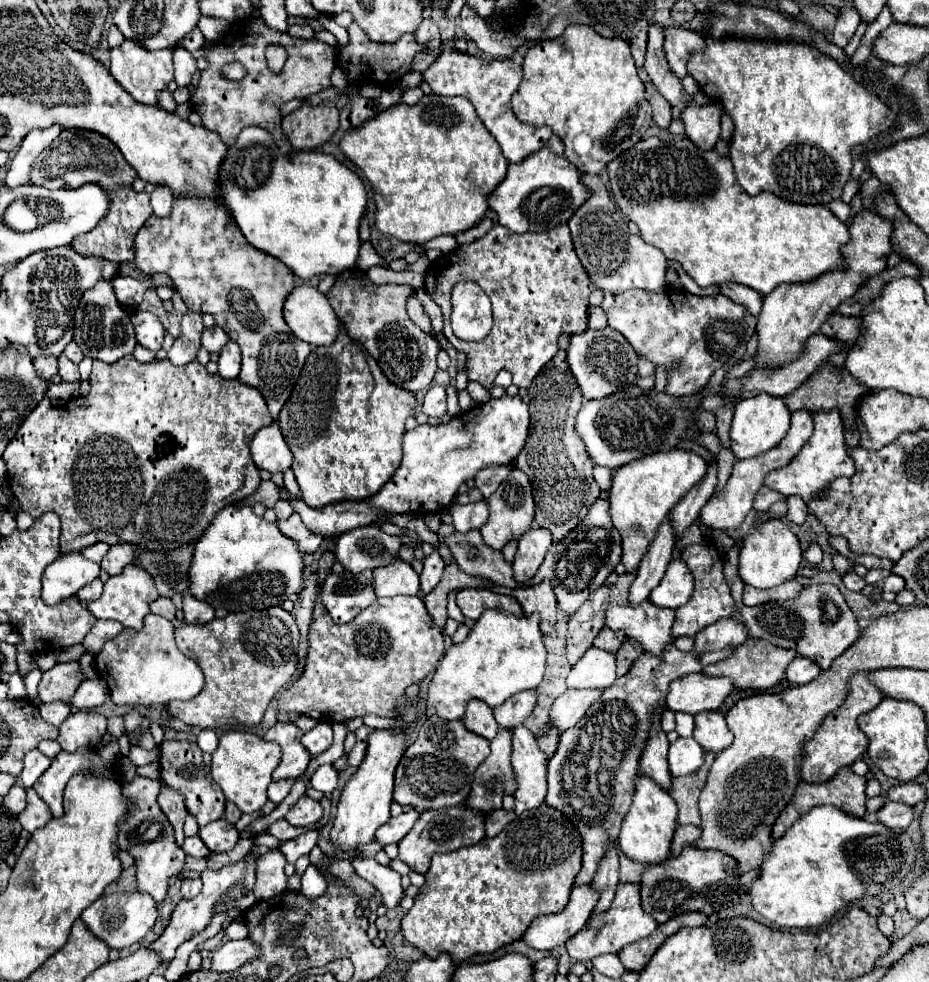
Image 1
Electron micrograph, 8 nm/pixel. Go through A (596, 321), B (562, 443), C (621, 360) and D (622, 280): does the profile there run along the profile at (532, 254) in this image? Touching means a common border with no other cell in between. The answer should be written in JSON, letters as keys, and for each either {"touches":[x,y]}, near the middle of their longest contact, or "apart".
{"A":{"touches":[587,315]},"B":{"touches":[542,368]},"C":{"touches":[579,332]},"D":{"touches":[578,257]}}

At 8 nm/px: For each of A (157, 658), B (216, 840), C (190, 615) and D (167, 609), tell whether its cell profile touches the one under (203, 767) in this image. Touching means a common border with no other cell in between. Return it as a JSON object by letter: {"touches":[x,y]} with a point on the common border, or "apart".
{"A":"apart","B":{"touches":[212,821]},"C":"apart","D":"apart"}

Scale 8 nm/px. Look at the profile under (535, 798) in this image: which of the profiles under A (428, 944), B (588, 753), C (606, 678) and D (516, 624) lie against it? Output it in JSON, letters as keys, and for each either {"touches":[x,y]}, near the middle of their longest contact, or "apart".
{"A":{"touches":[529,809]},"B":{"touches":[546,781]},"C":"apart","D":"apart"}

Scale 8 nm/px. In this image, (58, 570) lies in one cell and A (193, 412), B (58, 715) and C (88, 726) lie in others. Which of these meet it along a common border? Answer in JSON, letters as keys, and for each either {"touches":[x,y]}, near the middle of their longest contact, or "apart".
{"A":{"touches":[70,552]},"B":"apart","C":"apart"}

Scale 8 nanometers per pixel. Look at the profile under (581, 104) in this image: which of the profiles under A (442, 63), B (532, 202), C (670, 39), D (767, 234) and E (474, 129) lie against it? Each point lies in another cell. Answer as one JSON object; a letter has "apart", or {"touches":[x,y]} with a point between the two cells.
{"A":{"touches":[515,114]},"B":{"touches":[564,155]},"C":"apart","D":{"touches":[623,151]},"E":"apart"}

